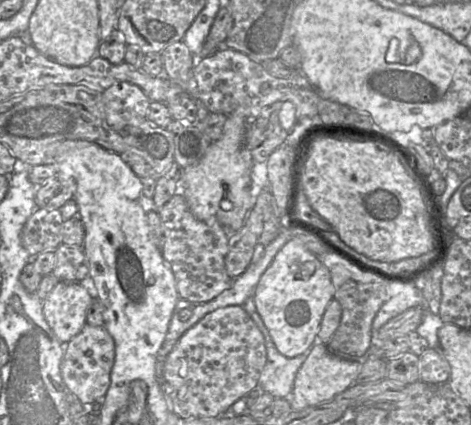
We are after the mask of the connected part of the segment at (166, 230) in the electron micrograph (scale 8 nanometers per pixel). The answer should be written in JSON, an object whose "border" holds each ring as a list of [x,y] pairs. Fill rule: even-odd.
{"border":[[[180,192],[158,211],[164,236],[162,255],[172,269],[179,297],[192,304],[211,301],[233,281],[225,270],[229,238],[224,228],[218,222],[195,218]]]}

